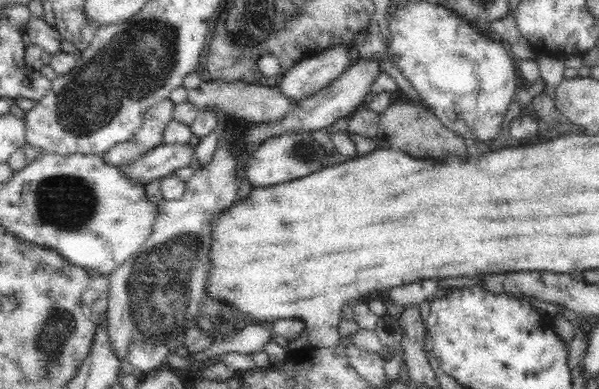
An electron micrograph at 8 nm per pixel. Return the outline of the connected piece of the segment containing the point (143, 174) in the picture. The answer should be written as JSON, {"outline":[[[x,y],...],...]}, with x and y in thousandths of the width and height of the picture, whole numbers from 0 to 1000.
{"outline":[[[264,370],[220,416],[190,422],[214,470],[240,483],[254,465],[290,450],[297,432],[321,422],[322,388],[314,373]]]}

